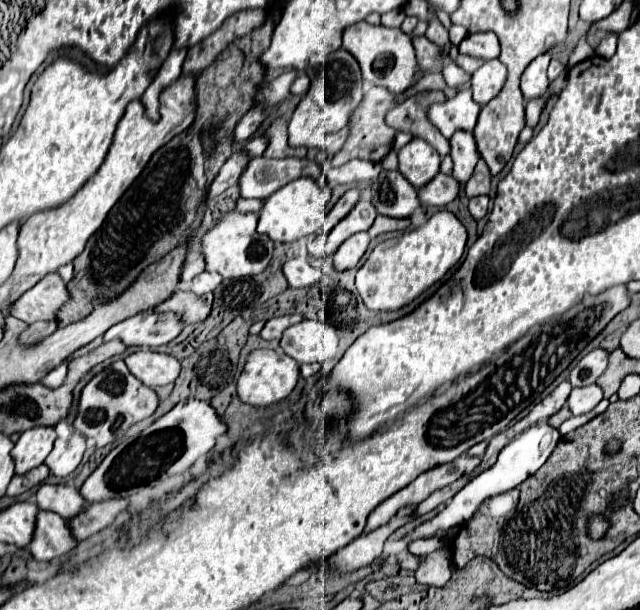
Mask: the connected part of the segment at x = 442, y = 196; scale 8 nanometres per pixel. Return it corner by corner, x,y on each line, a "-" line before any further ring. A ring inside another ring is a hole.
442,172
436,174
436,178
432,178
432,182
428,182
426,186
422,186
422,190
418,190
418,200
420,204
428,204
428,206
444,206
448,202
452,202
458,196
458,182
452,176
446,176

